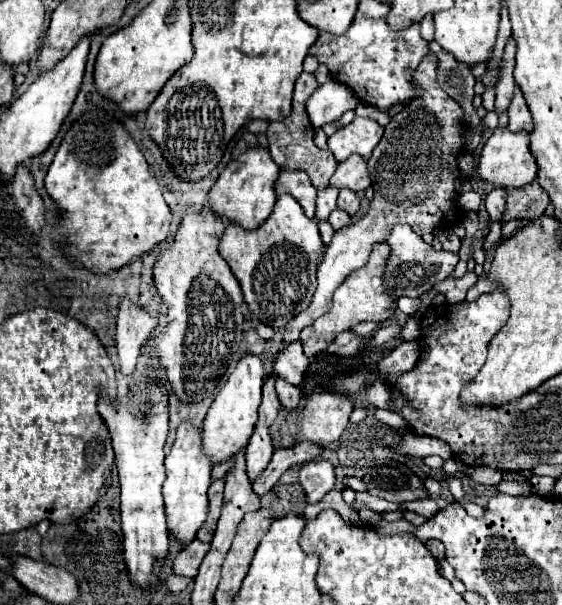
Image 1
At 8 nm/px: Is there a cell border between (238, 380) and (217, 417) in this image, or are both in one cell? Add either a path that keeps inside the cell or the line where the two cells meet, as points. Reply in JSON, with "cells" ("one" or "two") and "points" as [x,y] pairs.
{"cells":"one","points":[[231,398]]}

